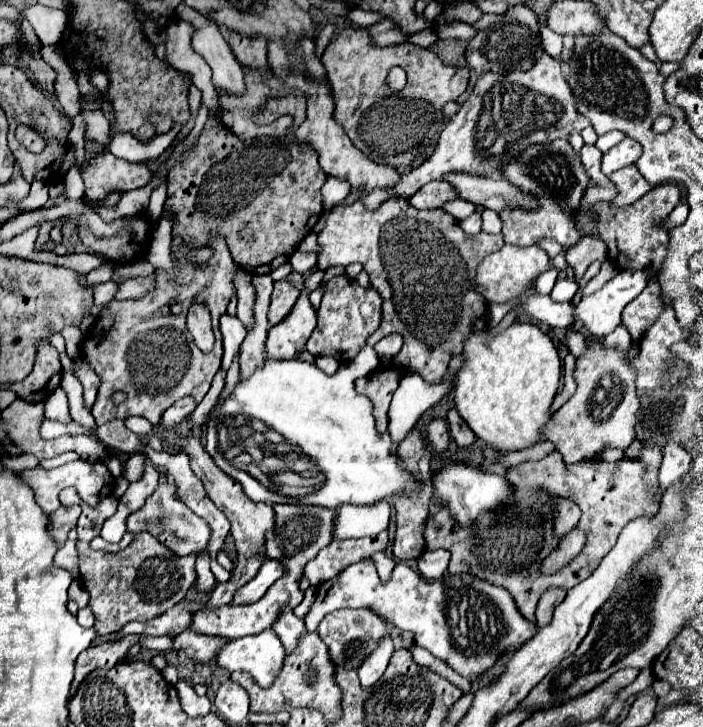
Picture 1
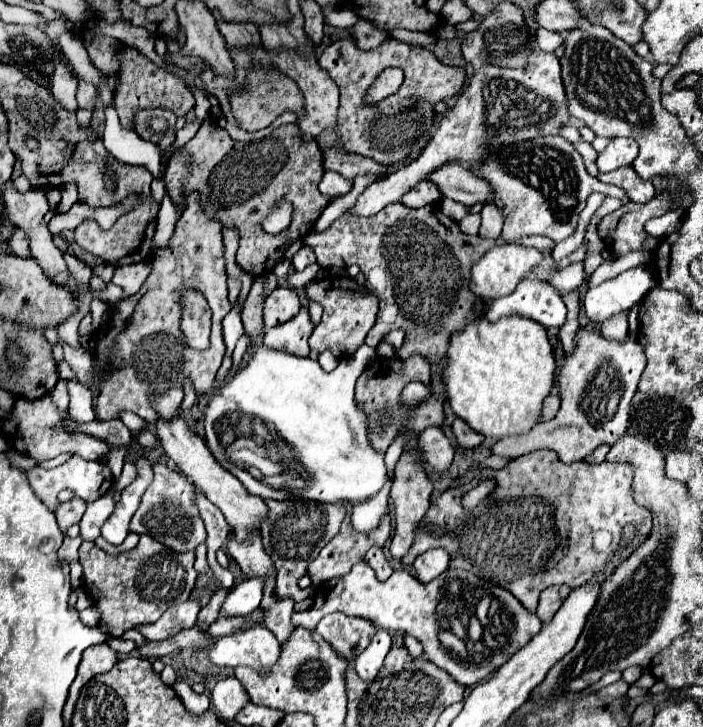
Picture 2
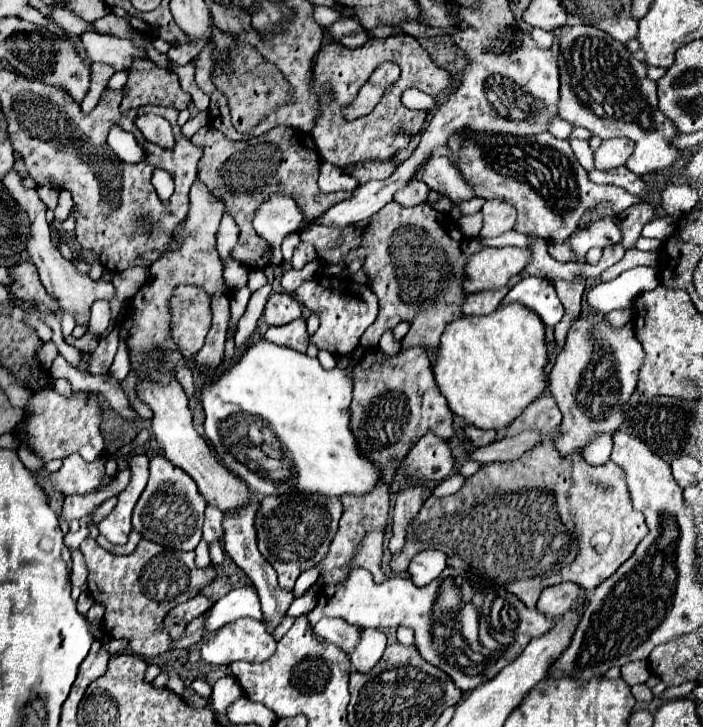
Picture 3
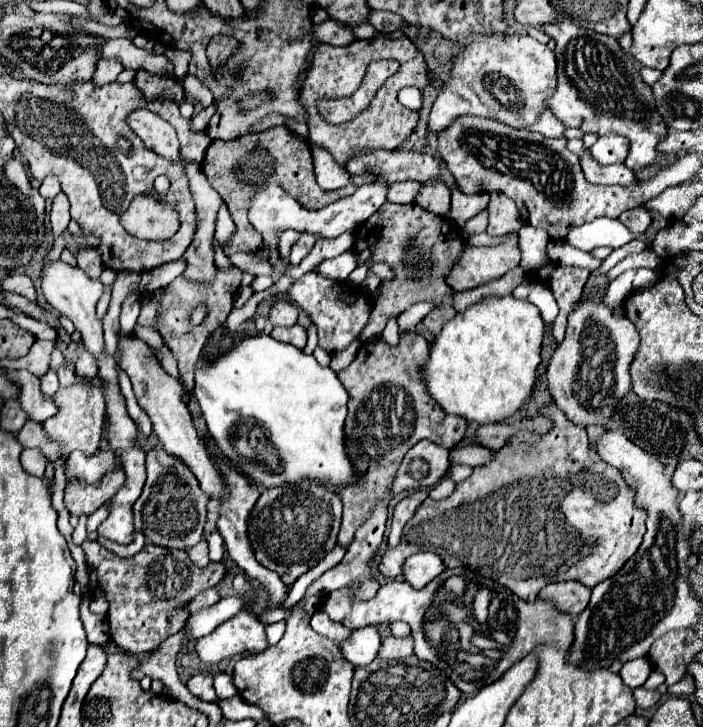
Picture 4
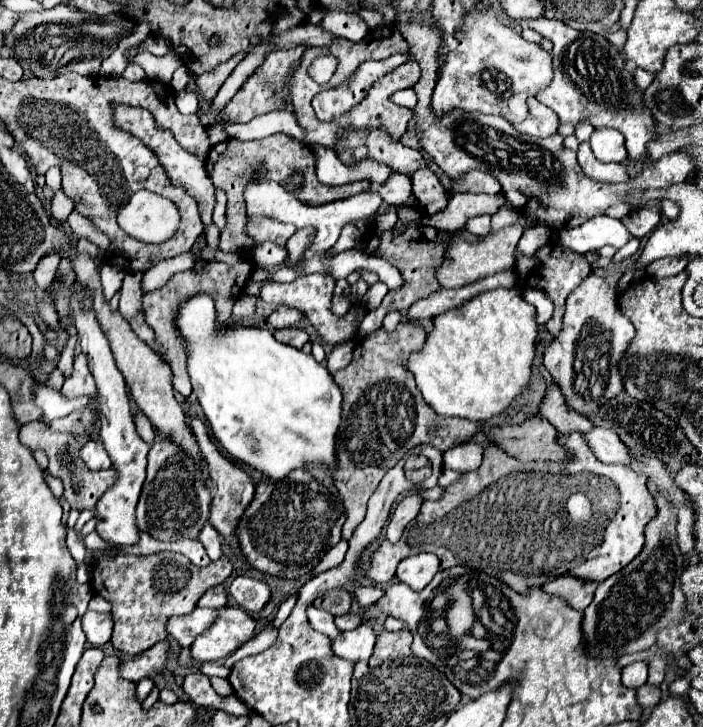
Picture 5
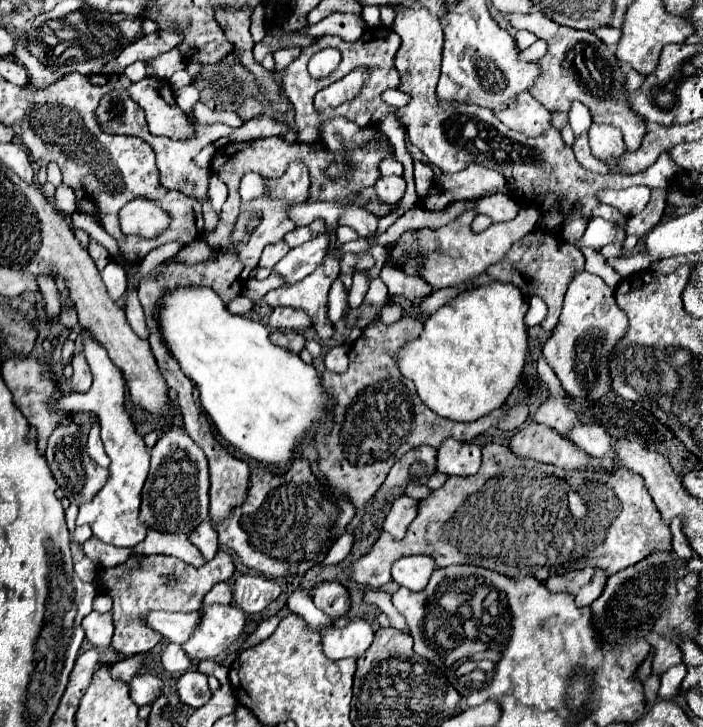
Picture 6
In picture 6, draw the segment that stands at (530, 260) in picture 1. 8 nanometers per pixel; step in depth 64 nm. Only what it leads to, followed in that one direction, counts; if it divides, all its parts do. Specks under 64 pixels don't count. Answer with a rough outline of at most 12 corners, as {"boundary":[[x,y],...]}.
{"boundary":[[538,208],[470,230],[472,214],[438,230],[404,232],[386,262],[424,252],[434,288],[478,278],[534,230]]}

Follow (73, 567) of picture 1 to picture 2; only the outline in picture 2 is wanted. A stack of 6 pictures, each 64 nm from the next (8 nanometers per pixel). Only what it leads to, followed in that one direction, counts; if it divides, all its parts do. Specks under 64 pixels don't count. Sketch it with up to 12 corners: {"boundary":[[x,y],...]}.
{"boundary":[[64,538],[58,560],[72,564],[78,560],[82,538]]}

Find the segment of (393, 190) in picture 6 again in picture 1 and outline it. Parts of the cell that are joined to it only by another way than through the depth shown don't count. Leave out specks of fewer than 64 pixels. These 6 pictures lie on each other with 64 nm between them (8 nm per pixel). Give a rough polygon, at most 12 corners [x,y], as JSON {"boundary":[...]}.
{"boundary":[[450,182],[420,188],[410,202],[418,210],[444,208],[460,196]]}

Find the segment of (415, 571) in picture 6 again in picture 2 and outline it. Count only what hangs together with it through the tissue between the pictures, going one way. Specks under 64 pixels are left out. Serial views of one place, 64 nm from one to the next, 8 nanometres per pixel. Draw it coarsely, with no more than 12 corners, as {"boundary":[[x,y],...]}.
{"boundary":[[428,550],[414,560],[422,582],[438,578],[448,568],[448,552]]}

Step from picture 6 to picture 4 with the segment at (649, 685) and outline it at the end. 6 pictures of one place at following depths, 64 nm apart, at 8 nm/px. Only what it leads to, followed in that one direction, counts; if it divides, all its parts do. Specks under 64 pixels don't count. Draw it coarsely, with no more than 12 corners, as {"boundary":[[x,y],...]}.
{"boundary":[[634,688],[638,708],[650,708],[660,700],[656,690]]}

